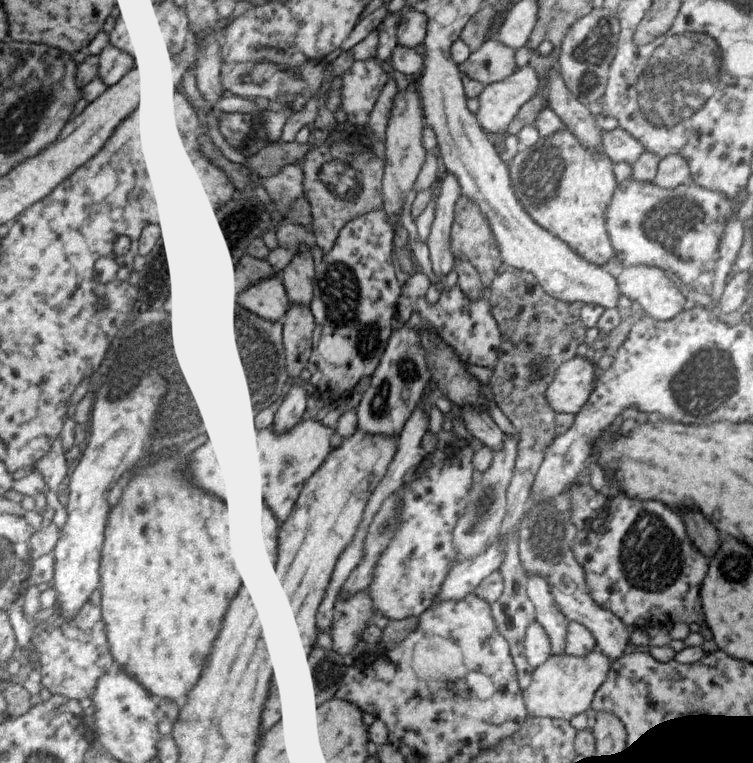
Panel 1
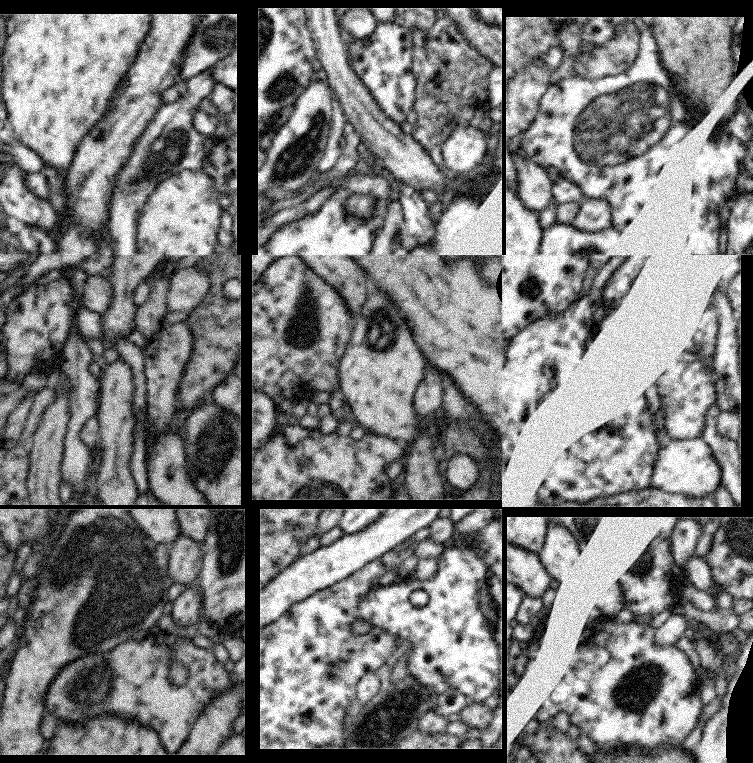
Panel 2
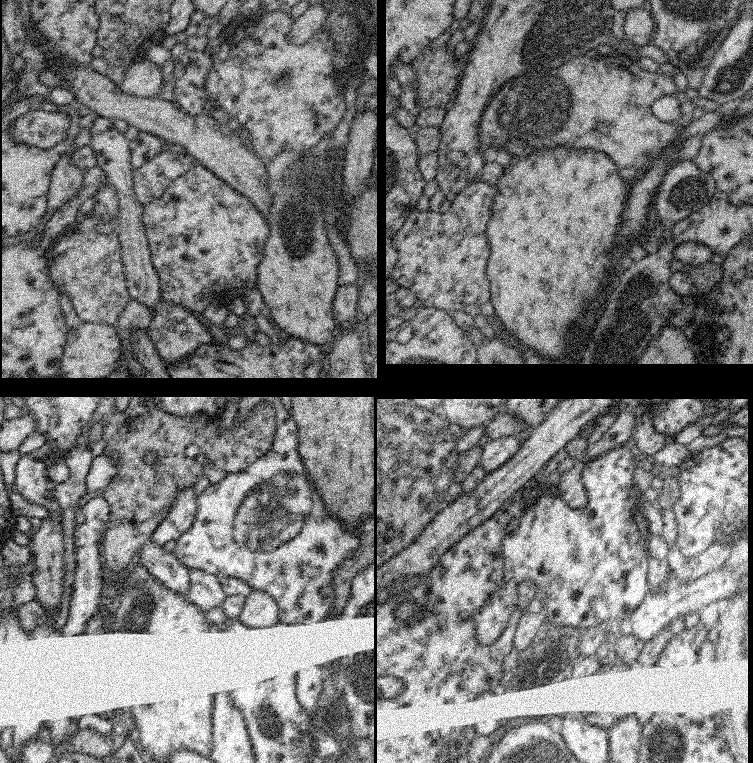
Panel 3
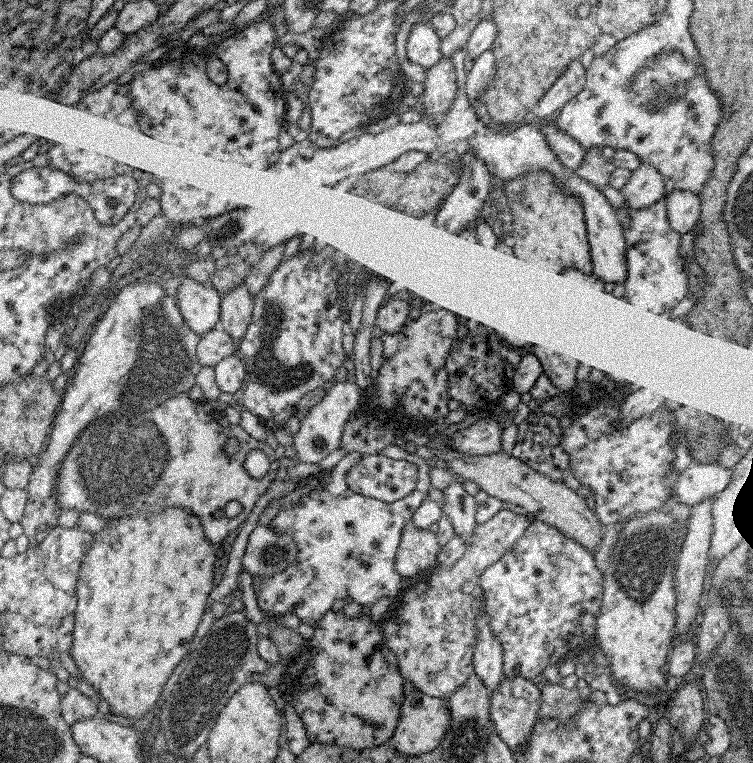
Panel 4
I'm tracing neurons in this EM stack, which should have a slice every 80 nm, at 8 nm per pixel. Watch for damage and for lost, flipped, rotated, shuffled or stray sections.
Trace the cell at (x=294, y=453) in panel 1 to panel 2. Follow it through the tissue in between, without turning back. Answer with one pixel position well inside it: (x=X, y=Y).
(x=135, y=681)

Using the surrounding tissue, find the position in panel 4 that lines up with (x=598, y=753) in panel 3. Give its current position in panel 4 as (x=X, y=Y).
(x=209, y=312)

